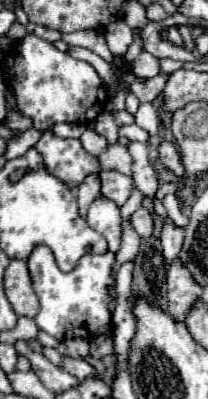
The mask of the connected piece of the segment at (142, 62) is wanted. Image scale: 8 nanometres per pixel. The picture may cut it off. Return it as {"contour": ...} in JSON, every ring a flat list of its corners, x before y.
{"contour":[[141,51,141,55,131,63,131,71,139,77,139,79,149,79,159,75,159,59,149,55,147,51]]}

